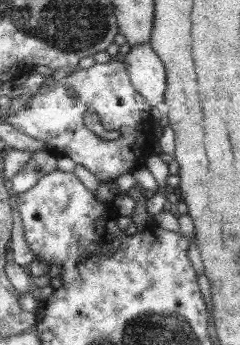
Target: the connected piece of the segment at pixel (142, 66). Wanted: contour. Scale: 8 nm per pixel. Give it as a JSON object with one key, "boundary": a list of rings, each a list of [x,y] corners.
{"boundary":[[[150,41],[132,45],[123,62],[129,68],[131,82],[138,94],[146,99],[149,106],[153,108],[165,102],[166,68]]]}

